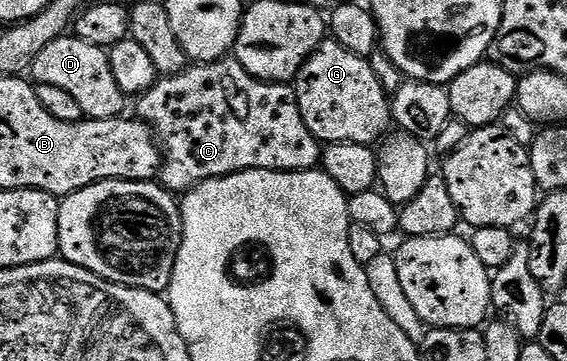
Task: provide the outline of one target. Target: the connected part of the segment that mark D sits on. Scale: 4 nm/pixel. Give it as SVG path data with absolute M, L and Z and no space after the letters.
M76 35L57 37L46 45L35 58L31 77L37 85L50 85L67 91L67 95L72 95L75 103L79 103L86 118L102 121L122 116L126 112L127 99L115 83L108 52L95 47L95 43L83 43L83 39Z

